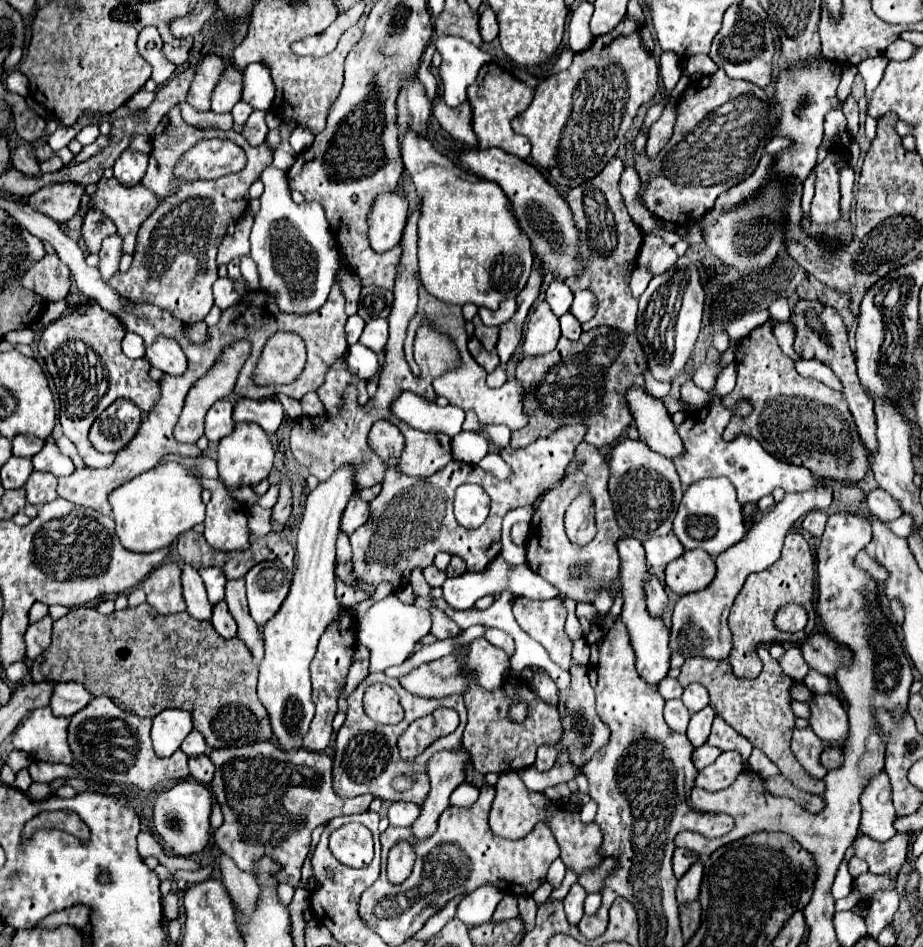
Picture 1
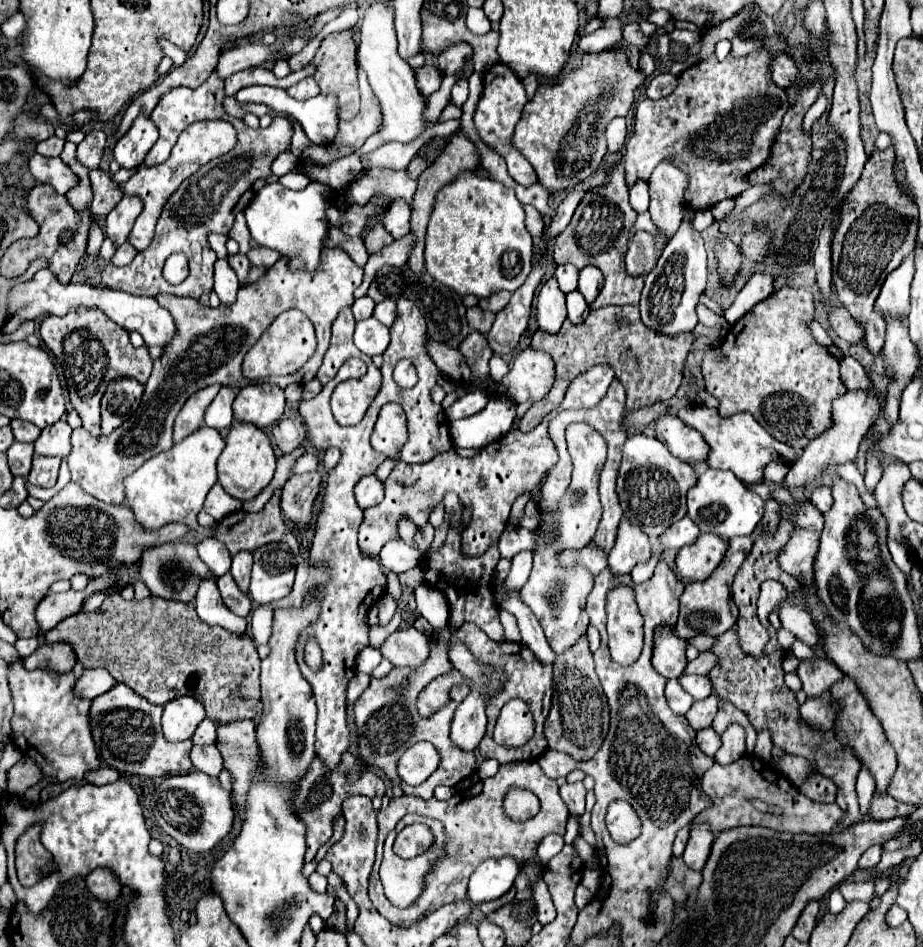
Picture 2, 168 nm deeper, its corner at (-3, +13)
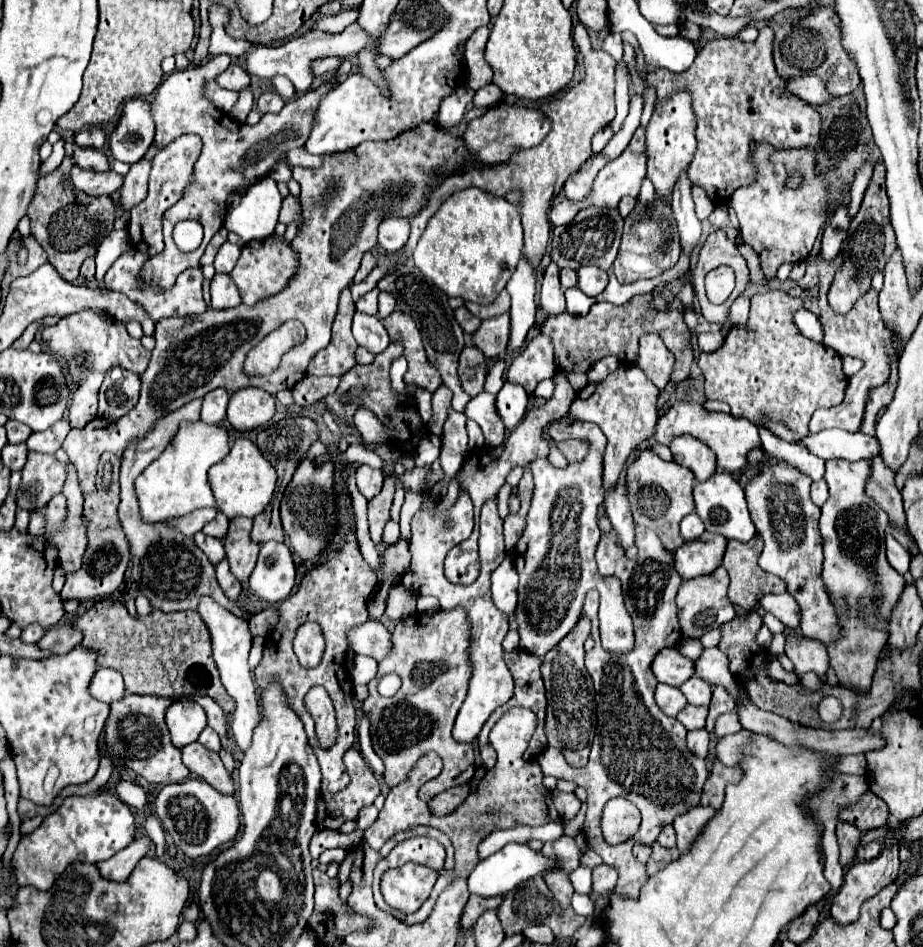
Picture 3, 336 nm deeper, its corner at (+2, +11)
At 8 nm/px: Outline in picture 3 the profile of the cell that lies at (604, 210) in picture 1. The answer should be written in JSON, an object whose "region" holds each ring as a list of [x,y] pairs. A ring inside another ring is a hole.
{"region":[[[588,206],[576,214],[576,218],[566,224],[554,228],[552,236],[552,262],[558,264],[558,268],[580,268],[586,264],[594,264],[602,270],[608,270],[612,262],[616,260],[620,238],[622,238],[622,226],[624,218],[620,216],[618,208],[608,206]]]}

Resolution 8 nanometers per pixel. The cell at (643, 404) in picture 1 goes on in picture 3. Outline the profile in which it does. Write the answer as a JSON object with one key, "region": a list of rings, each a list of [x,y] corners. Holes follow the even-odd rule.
{"region":[[[688,434],[676,436],[670,442],[670,450],[672,450],[674,462],[690,468],[694,472],[696,480],[704,482],[710,474],[716,472],[714,452],[694,436],[688,436]]]}

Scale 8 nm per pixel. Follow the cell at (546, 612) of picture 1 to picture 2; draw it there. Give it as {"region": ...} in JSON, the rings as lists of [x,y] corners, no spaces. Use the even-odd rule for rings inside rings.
{"region":[[[571,424],[567,428],[567,446],[573,458],[573,478],[567,486],[563,500],[557,504],[557,512],[541,508],[541,490],[535,492],[533,500],[539,508],[539,526],[533,530],[537,536],[537,550],[533,552],[533,570],[527,584],[521,588],[523,602],[533,610],[541,622],[549,646],[561,654],[573,646],[587,630],[589,616],[585,612],[585,598],[593,588],[593,574],[579,562],[571,568],[565,568],[557,556],[563,550],[581,550],[591,544],[597,524],[601,520],[601,502],[599,502],[599,472],[605,464],[607,442],[603,436],[589,424]],[[557,524],[555,532],[547,532],[545,526]]]}

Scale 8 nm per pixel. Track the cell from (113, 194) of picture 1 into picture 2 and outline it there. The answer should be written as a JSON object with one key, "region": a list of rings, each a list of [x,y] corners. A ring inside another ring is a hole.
{"region":[[[213,120],[213,122],[195,122],[191,124],[187,130],[181,132],[177,144],[173,146],[171,150],[171,156],[163,162],[163,164],[157,164],[157,166],[141,166],[137,170],[137,174],[121,184],[121,190],[123,194],[133,194],[133,196],[139,196],[143,202],[145,202],[145,208],[143,212],[139,214],[139,218],[135,220],[135,226],[133,226],[133,236],[129,236],[129,242],[137,248],[137,250],[145,250],[151,240],[153,240],[153,234],[155,234],[155,224],[157,224],[157,218],[161,216],[161,210],[163,206],[167,204],[167,200],[171,198],[171,194],[179,188],[179,184],[183,180],[187,180],[191,174],[195,174],[203,164],[231,152],[237,144],[237,138],[235,138],[235,128],[225,122],[225,120]]]}

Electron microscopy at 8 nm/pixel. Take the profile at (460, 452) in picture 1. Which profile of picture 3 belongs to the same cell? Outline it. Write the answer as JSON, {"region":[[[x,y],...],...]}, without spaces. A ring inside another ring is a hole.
{"region":[[[504,384],[504,388],[496,396],[496,412],[502,418],[506,430],[512,430],[528,410],[528,394],[522,386]]]}

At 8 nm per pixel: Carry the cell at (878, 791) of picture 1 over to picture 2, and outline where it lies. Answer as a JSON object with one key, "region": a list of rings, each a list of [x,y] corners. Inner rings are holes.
{"region":[[[845,674],[835,686],[831,686],[831,694],[839,706],[837,738],[843,744],[849,744],[855,750],[855,756],[871,770],[871,774],[877,780],[877,792],[885,792],[885,788],[889,786],[889,780],[897,768],[897,760],[895,760],[895,750],[887,744],[887,738],[883,734],[879,720],[873,716],[863,692],[859,690],[859,686],[855,684],[855,680],[851,676]]]}

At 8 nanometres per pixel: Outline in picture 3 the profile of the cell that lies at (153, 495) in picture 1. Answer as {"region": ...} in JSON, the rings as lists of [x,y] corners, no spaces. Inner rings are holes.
{"region":[[[202,420],[182,424],[168,450],[160,458],[156,458],[134,482],[142,520],[166,522],[170,518],[186,516],[204,506],[216,506],[208,482],[208,470],[212,464],[220,462],[228,454],[228,450],[228,432],[222,426],[210,426]]]}

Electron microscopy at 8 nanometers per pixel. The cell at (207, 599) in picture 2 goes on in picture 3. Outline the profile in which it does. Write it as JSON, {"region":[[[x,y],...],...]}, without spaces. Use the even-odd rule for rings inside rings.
{"region":[[[202,596],[200,598],[200,602],[198,602],[198,614],[202,616],[202,620],[206,622],[210,634],[212,634],[214,660],[218,664],[222,684],[228,690],[228,694],[236,700],[236,710],[232,714],[232,738],[236,740],[236,744],[238,744],[240,750],[246,750],[246,746],[250,746],[252,730],[254,730],[254,726],[258,724],[258,718],[260,718],[256,684],[252,680],[250,666],[248,666],[248,652],[250,652],[250,642],[252,642],[252,634],[248,630],[248,622],[244,618],[232,614],[224,606],[220,606],[210,596]]]}

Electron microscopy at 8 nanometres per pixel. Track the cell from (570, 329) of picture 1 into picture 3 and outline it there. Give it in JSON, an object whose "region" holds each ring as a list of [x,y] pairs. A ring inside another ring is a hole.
{"region":[[[576,286],[566,290],[566,304],[568,304],[566,312],[568,312],[568,314],[574,314],[574,316],[588,314],[588,310],[590,310],[590,306],[592,306],[594,302],[596,302],[594,298],[586,296],[586,294],[584,294],[580,288],[576,288]]]}

